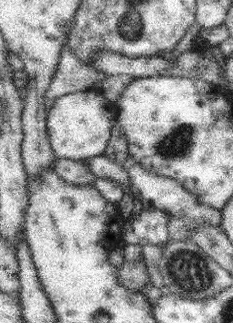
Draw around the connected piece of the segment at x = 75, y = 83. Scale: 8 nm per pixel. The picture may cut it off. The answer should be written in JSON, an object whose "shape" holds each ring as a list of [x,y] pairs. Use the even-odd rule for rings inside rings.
{"shape":[[[67,45],[62,54],[62,60],[60,60],[58,73],[48,90],[48,98],[57,100],[66,94],[82,90],[97,90],[98,84],[102,84],[110,76],[111,74],[104,73],[96,67],[84,64],[78,58],[78,54]]]}

